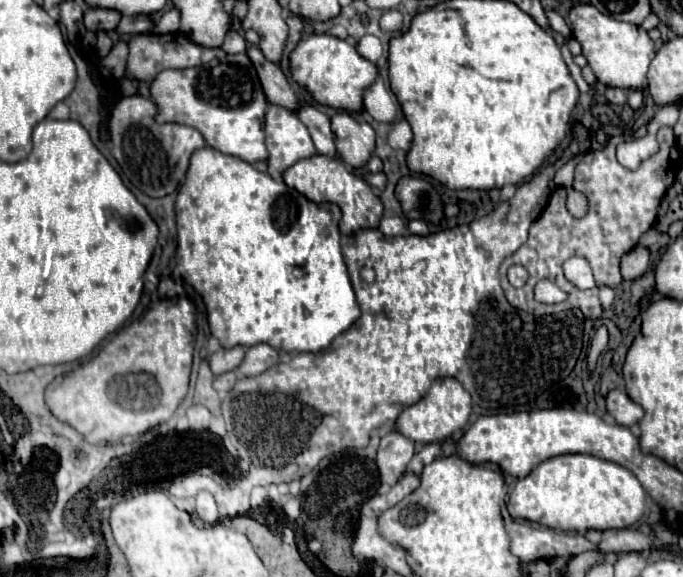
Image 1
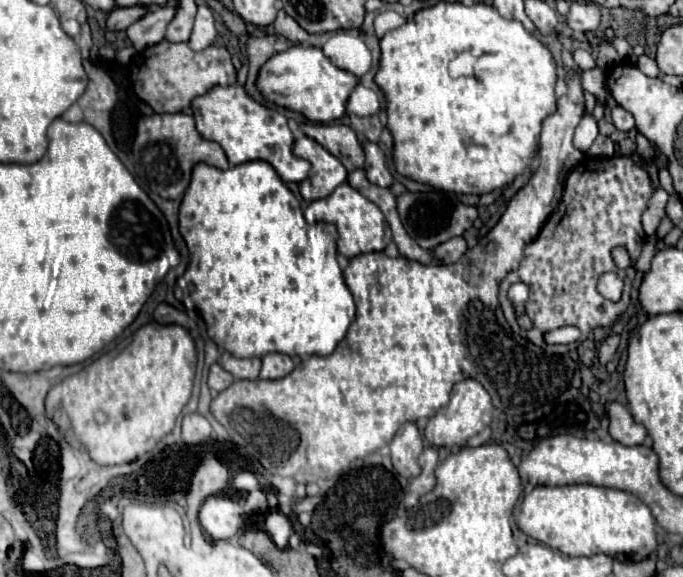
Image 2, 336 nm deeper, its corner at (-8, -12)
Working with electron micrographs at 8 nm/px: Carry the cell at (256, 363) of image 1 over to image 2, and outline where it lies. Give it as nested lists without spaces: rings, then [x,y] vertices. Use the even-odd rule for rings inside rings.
[[[267,354],[263,356],[263,366],[261,366],[261,374],[259,378],[263,380],[277,380],[287,376],[293,370],[293,360],[289,356],[283,354]]]

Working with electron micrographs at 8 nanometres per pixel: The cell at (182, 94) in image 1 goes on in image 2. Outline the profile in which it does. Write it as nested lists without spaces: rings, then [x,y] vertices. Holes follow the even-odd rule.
[[[235,82],[229,86],[213,86],[209,92],[197,96],[191,102],[191,110],[197,132],[205,140],[217,142],[227,154],[229,164],[237,166],[251,160],[263,160],[269,162],[285,182],[301,182],[307,178],[311,164],[293,156],[293,134],[289,130],[287,118],[277,110],[269,110],[267,106],[255,102],[241,84]]]

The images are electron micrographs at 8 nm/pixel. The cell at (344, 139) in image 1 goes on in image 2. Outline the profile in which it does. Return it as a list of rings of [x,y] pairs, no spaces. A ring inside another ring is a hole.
[[[365,142],[363,144],[363,152],[365,152],[363,170],[367,174],[367,180],[377,184],[377,186],[391,186],[393,176],[391,176],[391,172],[385,166],[383,150],[377,144],[373,144],[373,142]]]

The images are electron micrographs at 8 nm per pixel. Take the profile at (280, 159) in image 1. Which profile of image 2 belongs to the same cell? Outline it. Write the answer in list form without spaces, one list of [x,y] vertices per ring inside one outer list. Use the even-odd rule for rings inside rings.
[[[307,136],[295,140],[293,154],[297,158],[311,162],[309,178],[305,178],[299,184],[299,192],[305,202],[313,202],[329,196],[339,184],[347,180],[345,166],[333,154],[329,154],[323,146],[319,146],[315,140]]]

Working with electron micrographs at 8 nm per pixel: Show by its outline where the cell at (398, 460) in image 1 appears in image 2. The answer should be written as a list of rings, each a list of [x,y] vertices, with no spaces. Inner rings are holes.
[[[413,422],[403,424],[403,428],[399,428],[399,432],[395,434],[389,446],[391,446],[391,460],[395,470],[405,478],[415,478],[421,472],[417,460],[419,454],[423,452],[423,440],[417,426]]]

